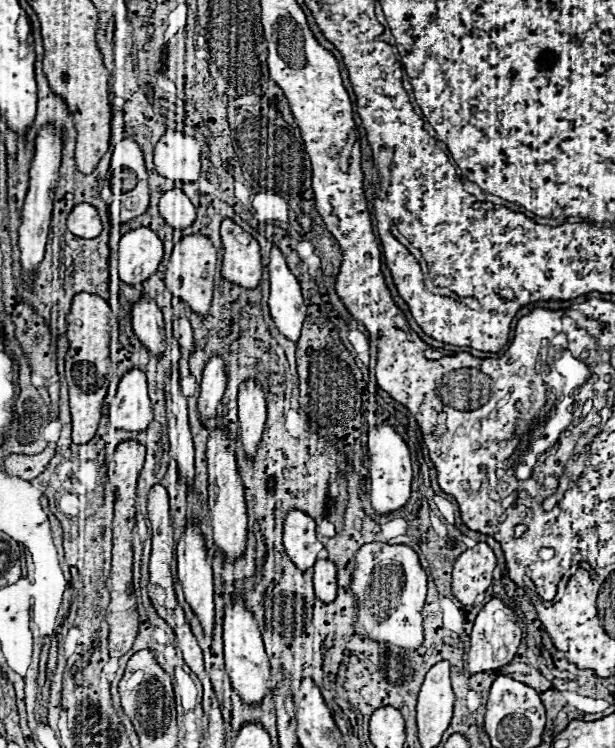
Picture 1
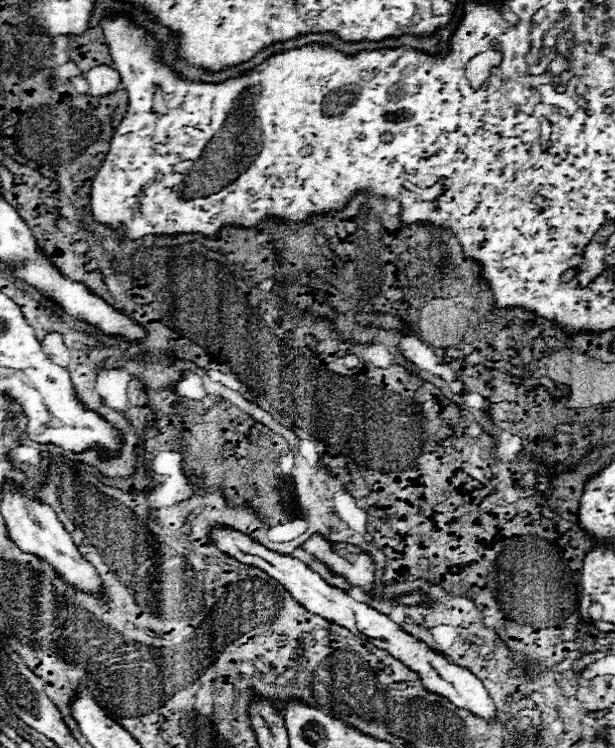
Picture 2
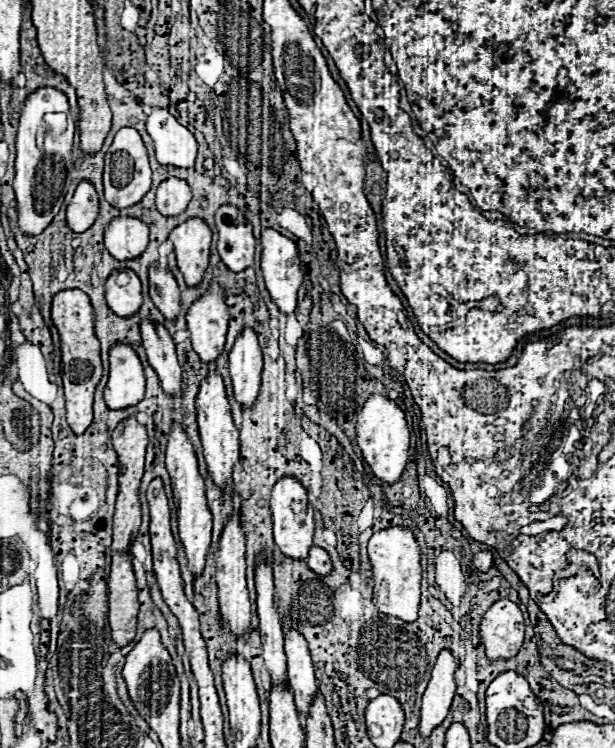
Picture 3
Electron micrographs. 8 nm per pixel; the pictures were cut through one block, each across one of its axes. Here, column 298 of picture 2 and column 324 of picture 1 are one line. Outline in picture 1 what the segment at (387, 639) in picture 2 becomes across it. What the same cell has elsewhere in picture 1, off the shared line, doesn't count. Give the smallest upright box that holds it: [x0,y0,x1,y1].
[314,560,336,604]

